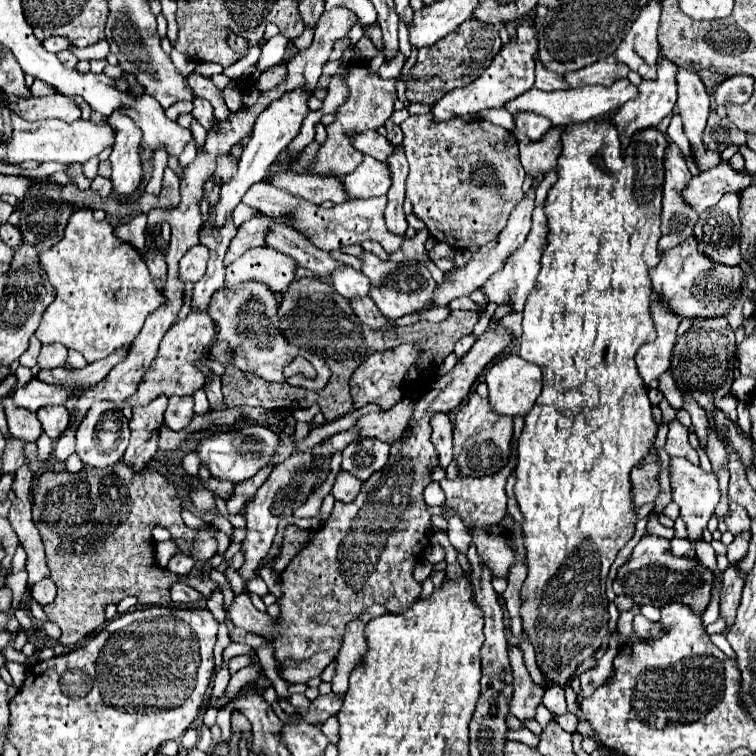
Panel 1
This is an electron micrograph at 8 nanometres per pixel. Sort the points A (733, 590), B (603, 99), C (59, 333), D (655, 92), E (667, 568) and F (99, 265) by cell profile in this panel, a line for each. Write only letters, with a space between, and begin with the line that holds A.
A
B
C F
D
E

